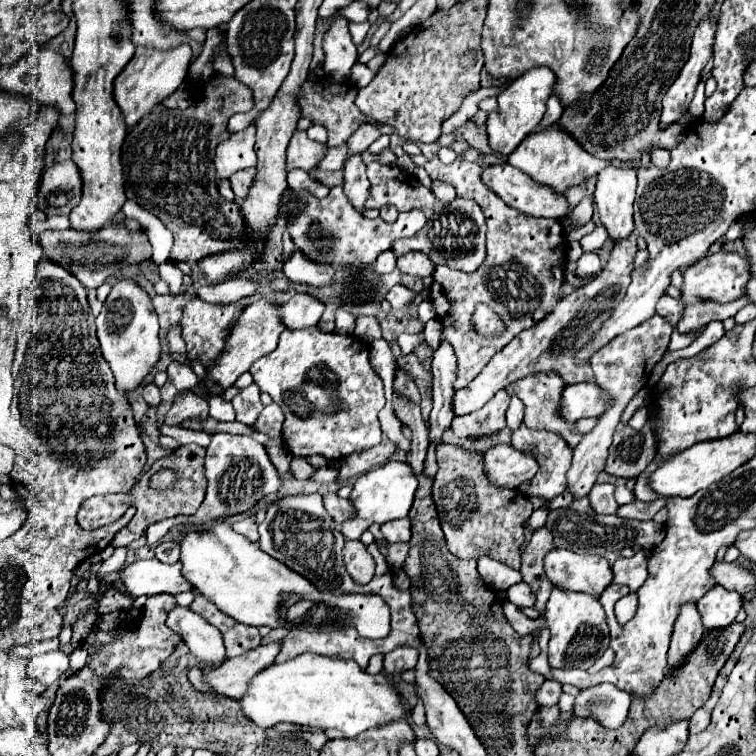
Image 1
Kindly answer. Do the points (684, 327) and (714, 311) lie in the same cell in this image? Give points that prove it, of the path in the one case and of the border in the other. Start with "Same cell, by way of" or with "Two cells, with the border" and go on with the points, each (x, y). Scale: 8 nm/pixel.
Same cell, by way of (699, 323)

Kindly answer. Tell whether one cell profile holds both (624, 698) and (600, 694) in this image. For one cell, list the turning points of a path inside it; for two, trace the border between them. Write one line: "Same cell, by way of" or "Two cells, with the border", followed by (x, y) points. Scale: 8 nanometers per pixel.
Same cell, by way of (612, 694)

